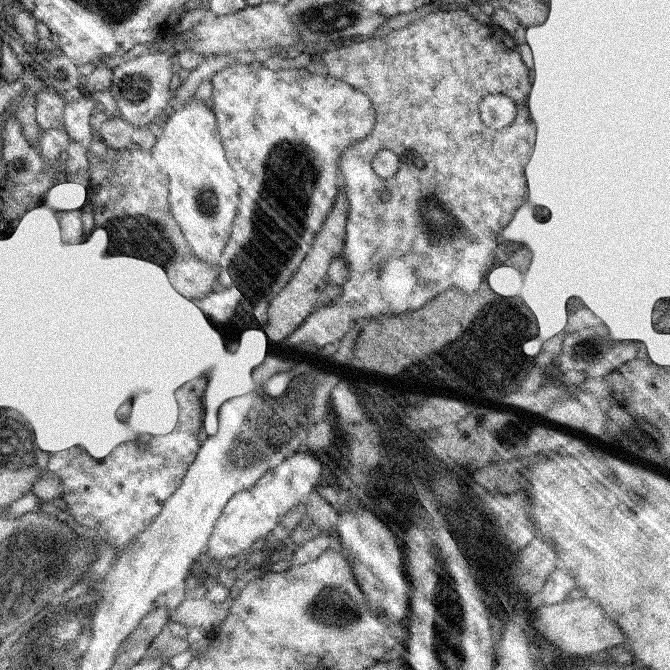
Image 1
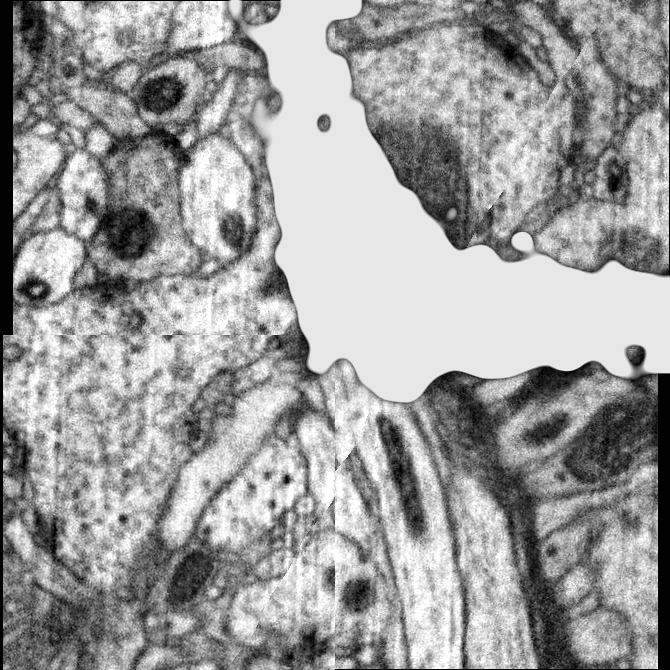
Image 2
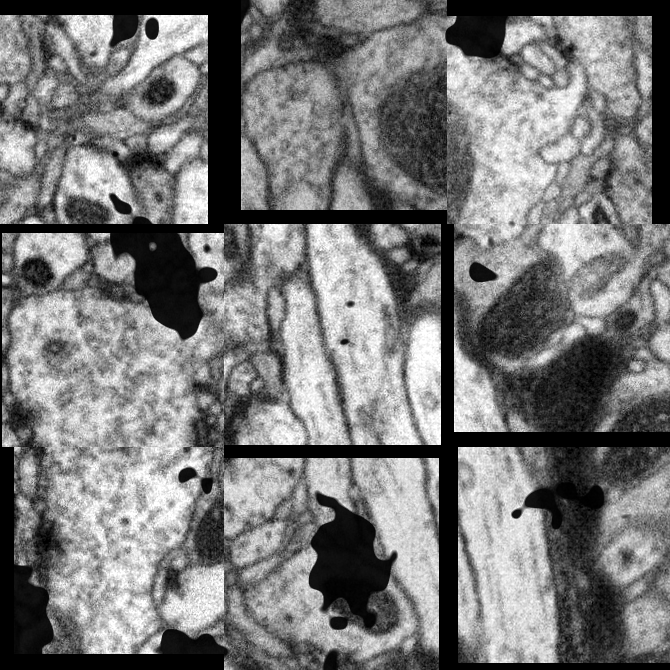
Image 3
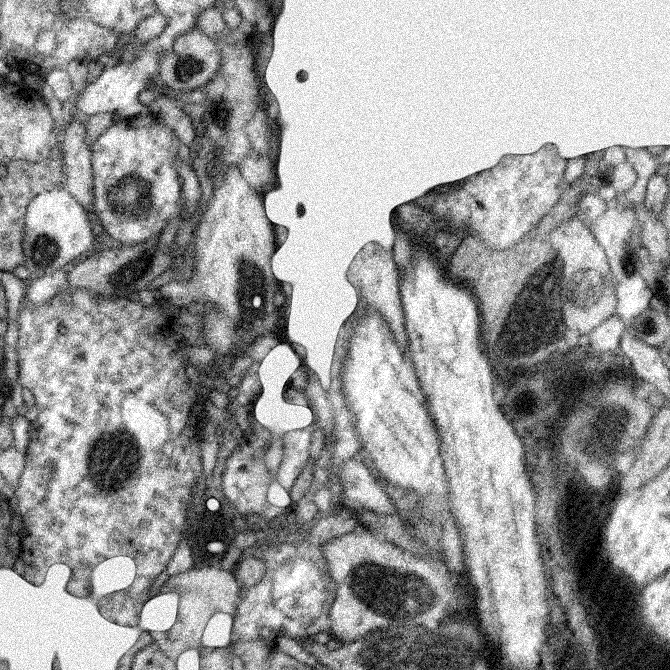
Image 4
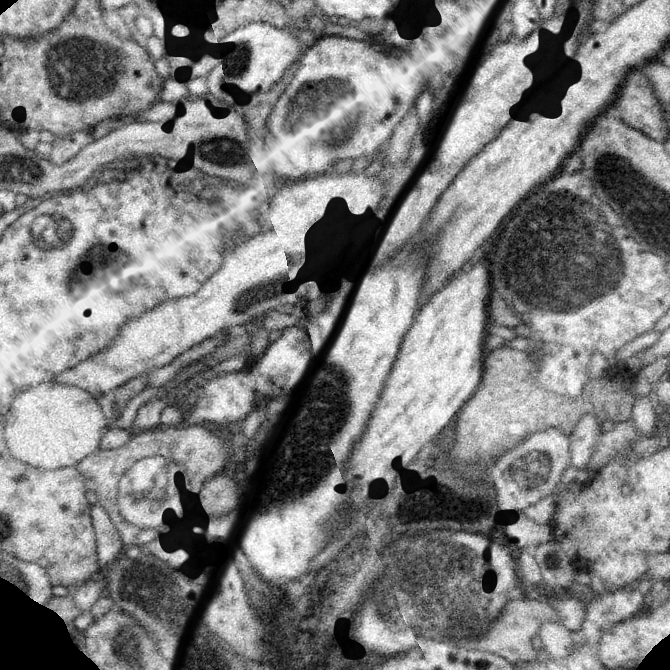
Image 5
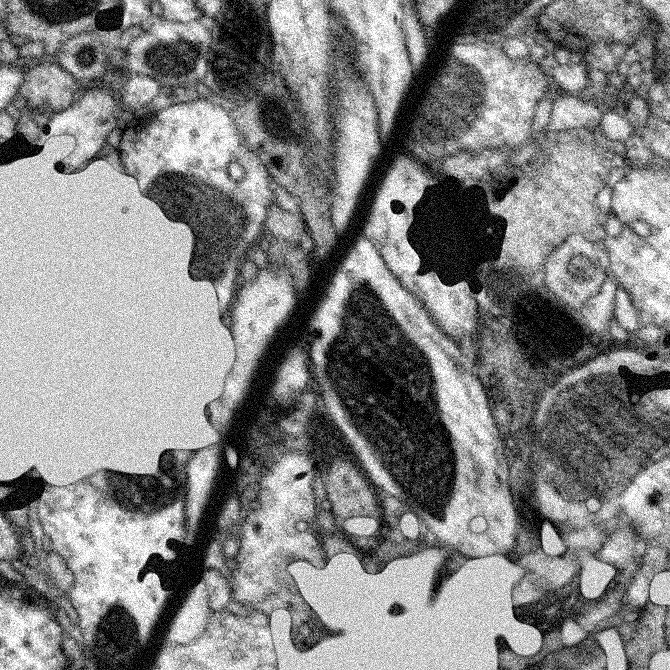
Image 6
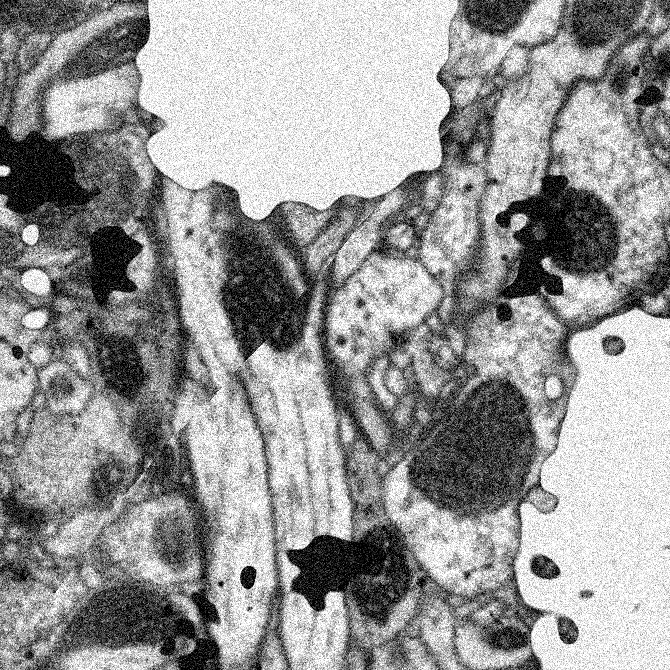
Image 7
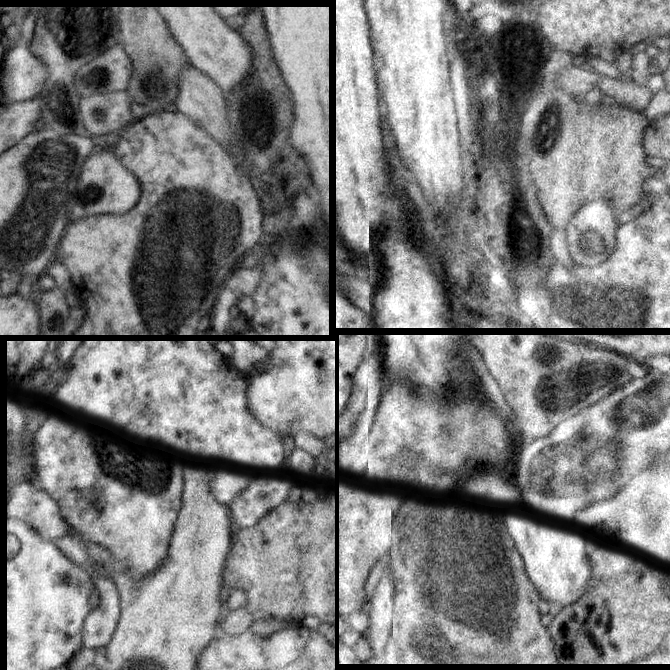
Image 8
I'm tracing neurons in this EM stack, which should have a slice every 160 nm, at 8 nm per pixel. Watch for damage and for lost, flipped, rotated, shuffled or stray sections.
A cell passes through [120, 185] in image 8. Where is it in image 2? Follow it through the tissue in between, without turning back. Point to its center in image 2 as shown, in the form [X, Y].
[45, 267]

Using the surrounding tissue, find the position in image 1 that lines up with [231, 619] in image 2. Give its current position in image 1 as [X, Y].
[247, 613]

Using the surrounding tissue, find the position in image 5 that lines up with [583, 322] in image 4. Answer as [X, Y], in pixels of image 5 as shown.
[503, 494]

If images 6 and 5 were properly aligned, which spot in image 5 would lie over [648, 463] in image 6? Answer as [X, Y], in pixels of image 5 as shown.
[442, 645]

